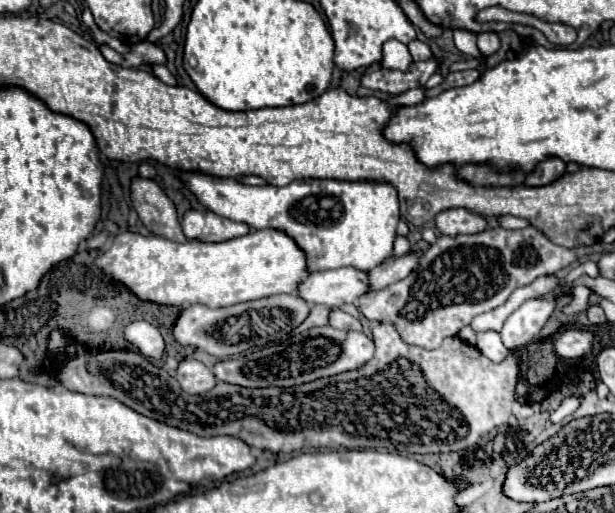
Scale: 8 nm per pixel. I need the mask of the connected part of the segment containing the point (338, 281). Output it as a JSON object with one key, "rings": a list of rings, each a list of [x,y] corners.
{"rings":[[[340,267],[328,271],[312,273],[298,287],[298,295],[308,303],[322,303],[330,307],[340,307],[344,303],[354,303],[358,297],[368,293],[368,273],[356,267]]]}

